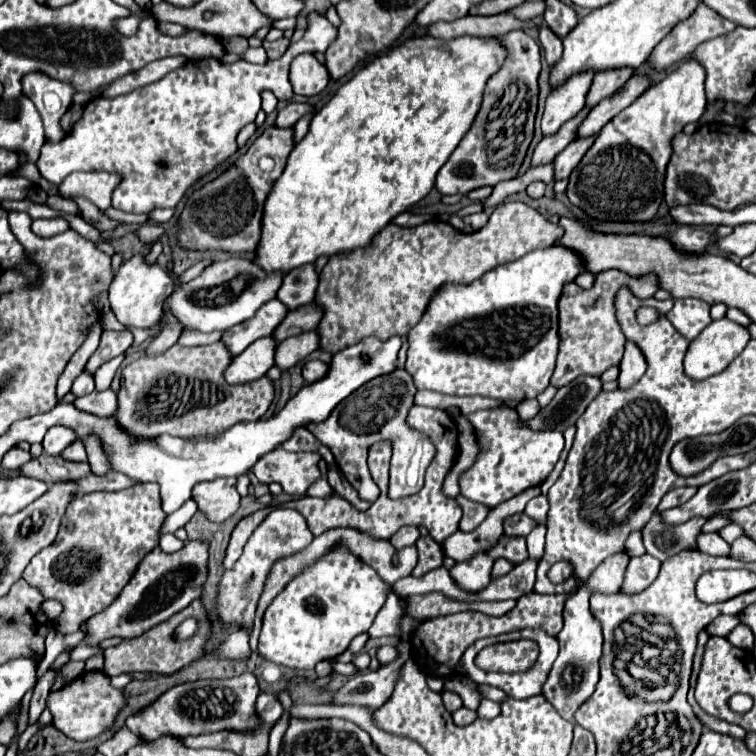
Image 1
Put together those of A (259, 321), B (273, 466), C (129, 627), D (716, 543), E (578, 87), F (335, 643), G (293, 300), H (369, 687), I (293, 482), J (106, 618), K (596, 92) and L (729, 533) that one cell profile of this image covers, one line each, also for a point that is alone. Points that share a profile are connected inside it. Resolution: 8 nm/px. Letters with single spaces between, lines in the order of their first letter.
A
B I
C J
D
E
F
G
H
K
L

